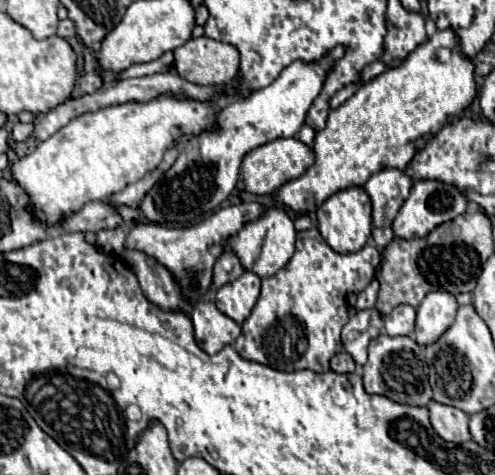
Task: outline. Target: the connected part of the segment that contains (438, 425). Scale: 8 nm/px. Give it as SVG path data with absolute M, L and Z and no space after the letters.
M429 401L427 409L429 409L431 425L443 441L451 441L451 443L459 445L459 443L465 443L471 439L469 427L467 427L469 417L465 413L461 413L459 409L453 409L449 405L441 405L437 401Z

